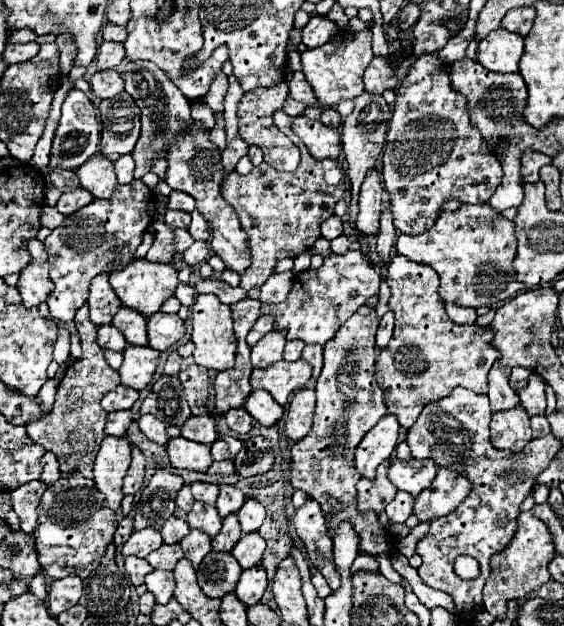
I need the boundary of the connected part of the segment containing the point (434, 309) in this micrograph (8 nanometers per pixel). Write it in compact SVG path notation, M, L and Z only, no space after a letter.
M398 254L388 266L386 282L392 292L388 304L396 314L396 328L390 344L376 360L374 378L384 392L388 414L398 416L400 426L408 430L424 404L448 396L456 386L486 394L488 370L500 354L488 346L490 332L486 328L476 324L458 326L448 320L444 302L438 296L438 272Z

